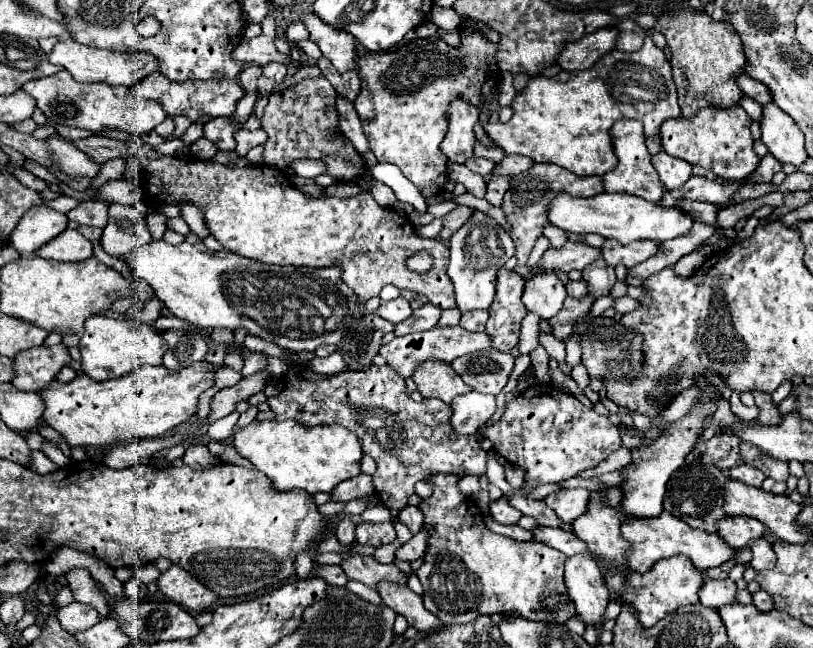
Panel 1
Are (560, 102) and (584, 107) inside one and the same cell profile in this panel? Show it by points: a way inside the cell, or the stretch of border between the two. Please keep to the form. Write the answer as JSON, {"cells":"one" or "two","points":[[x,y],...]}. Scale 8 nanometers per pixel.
{"cells":"one","points":[[573,103]]}

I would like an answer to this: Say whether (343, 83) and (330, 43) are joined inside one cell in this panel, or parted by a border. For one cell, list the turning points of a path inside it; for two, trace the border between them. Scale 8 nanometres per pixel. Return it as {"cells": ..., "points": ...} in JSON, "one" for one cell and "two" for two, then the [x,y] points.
{"cells":"two","points":[[323,55],[328,60],[330,60],[330,62],[334,65],[334,68],[336,68],[338,72],[344,73],[358,71]]}

